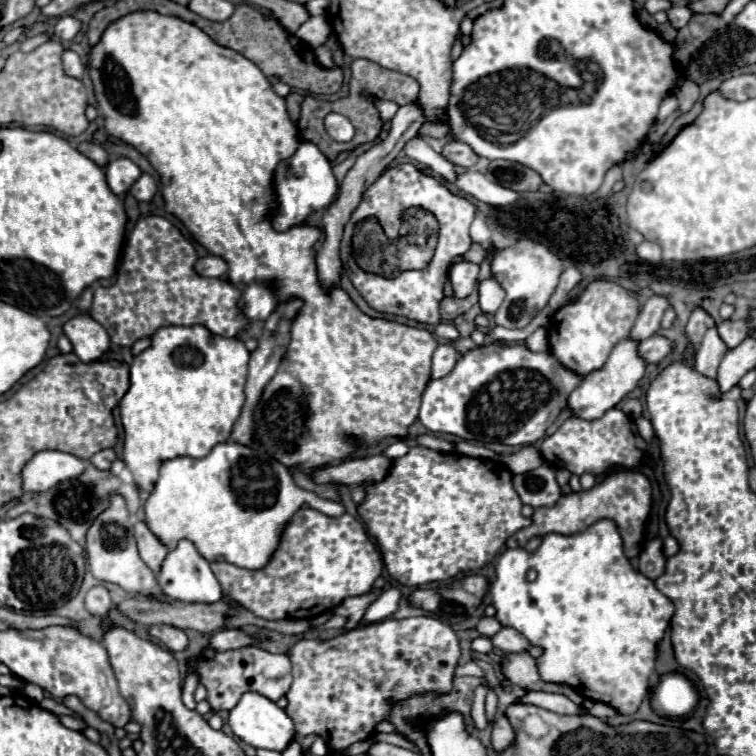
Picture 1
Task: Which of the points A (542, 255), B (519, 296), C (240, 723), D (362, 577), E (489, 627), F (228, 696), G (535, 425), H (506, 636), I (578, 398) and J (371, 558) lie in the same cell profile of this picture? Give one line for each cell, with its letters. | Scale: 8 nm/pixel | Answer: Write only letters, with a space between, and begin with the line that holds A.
A B
C
D J
E
F
G
H
I

